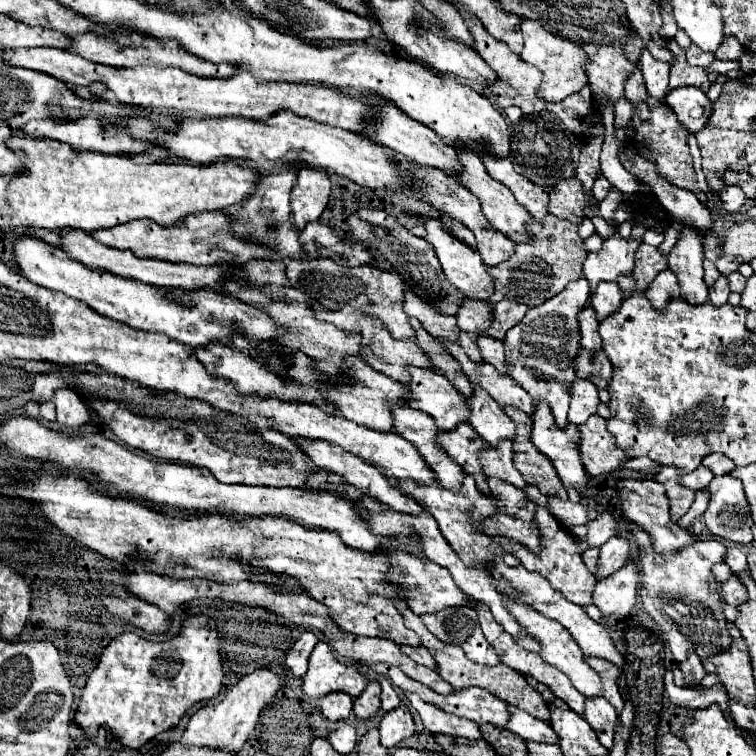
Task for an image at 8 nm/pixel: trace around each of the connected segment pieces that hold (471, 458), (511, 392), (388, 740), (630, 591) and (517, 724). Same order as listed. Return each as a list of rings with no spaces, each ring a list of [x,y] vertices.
[[[467,423],[457,425],[451,431],[441,431],[437,433],[435,439],[437,447],[441,447],[457,465],[461,465],[469,475],[473,475],[477,489],[483,495],[489,495],[489,487],[485,483],[485,475],[481,471],[481,465],[477,463],[477,455],[481,451],[481,437],[473,431],[473,427],[469,427]]]
[[[437,339],[441,345],[445,345],[445,349],[461,363],[463,373],[473,381],[479,383],[501,407],[511,405],[517,407],[525,413],[533,413],[533,401],[527,395],[527,391],[523,387],[517,387],[517,383],[513,383],[513,379],[509,379],[507,375],[499,375],[489,363],[475,363],[471,361],[465,351],[447,339]]]
[[[399,705],[397,709],[385,713],[381,725],[379,725],[379,733],[381,733],[381,745],[391,749],[395,745],[399,745],[403,739],[411,737],[415,733],[415,725],[413,725],[413,717],[409,713],[409,709],[405,705]]]
[[[627,563],[613,577],[607,577],[595,585],[593,603],[599,607],[601,615],[627,617],[637,603],[639,573],[635,563]]]
[[[509,707],[509,721],[505,727],[511,733],[519,735],[521,739],[539,741],[539,743],[557,743],[557,733],[551,731],[549,723],[545,723],[517,707]]]

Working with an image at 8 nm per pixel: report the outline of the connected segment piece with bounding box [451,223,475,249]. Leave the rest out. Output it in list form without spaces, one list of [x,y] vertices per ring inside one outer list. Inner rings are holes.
[[[455,223],[455,225],[451,227],[451,233],[453,233],[457,239],[461,239],[465,245],[469,245],[469,247],[475,249],[475,237],[471,235],[471,231],[469,231],[467,227],[461,227],[461,223]]]

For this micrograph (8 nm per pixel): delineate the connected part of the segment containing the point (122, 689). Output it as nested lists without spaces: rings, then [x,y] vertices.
[[[193,615],[183,623],[181,635],[171,641],[153,643],[135,633],[123,633],[113,639],[83,687],[73,723],[81,727],[87,737],[97,735],[103,727],[125,747],[139,749],[159,733],[177,727],[191,705],[215,699],[221,685],[223,669],[215,621],[205,615]]]

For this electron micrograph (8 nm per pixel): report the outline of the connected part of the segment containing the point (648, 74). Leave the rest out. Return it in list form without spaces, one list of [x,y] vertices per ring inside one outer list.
[[[647,49],[641,53],[641,69],[647,83],[647,93],[663,101],[665,91],[669,91],[669,63],[655,59]]]

